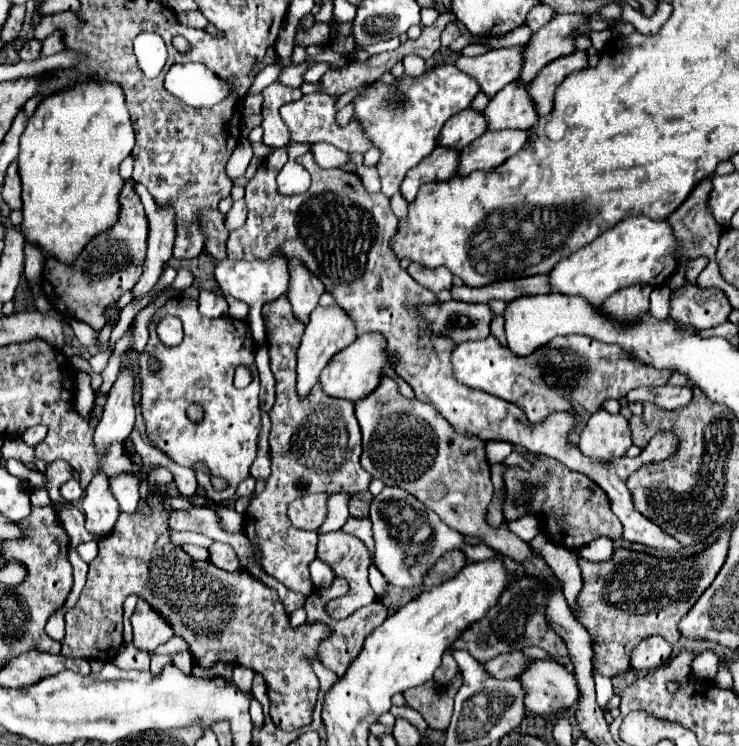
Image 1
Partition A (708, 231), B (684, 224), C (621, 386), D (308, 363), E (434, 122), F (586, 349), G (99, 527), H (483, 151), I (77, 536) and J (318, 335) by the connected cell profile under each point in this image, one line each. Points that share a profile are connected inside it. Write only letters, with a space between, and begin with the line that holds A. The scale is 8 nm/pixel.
A B
C F
D J
E
G
H
I

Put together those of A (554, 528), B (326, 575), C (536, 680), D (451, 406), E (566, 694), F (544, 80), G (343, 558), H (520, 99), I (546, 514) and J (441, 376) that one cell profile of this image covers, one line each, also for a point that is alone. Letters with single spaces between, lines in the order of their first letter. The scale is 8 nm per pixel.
A I
B
C E
D J
F
G
H

